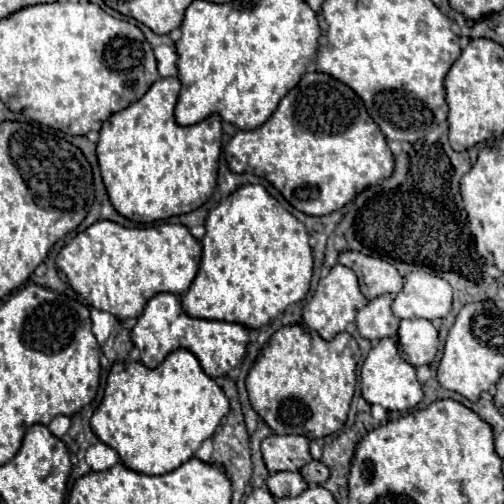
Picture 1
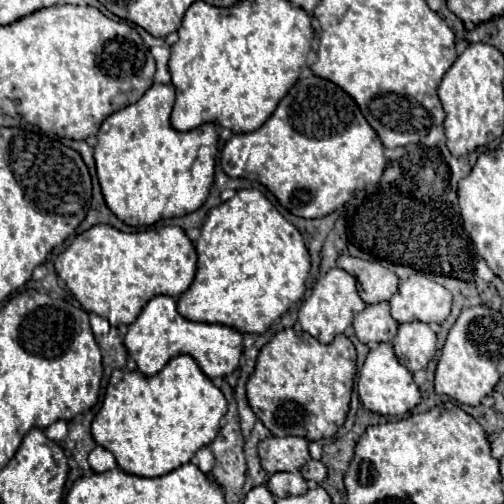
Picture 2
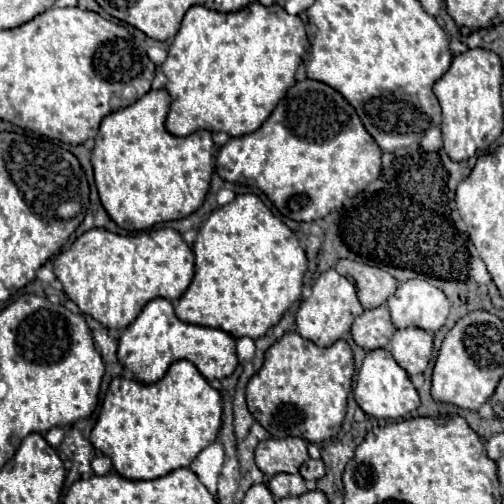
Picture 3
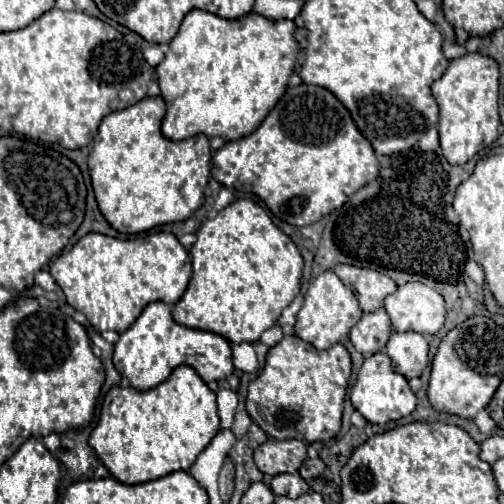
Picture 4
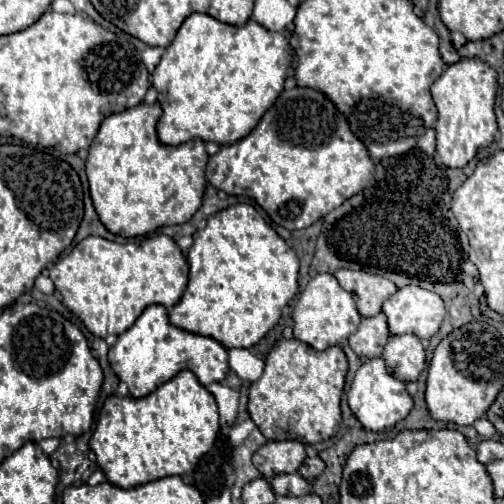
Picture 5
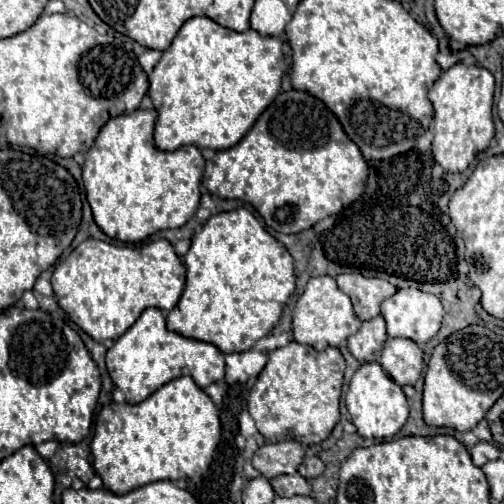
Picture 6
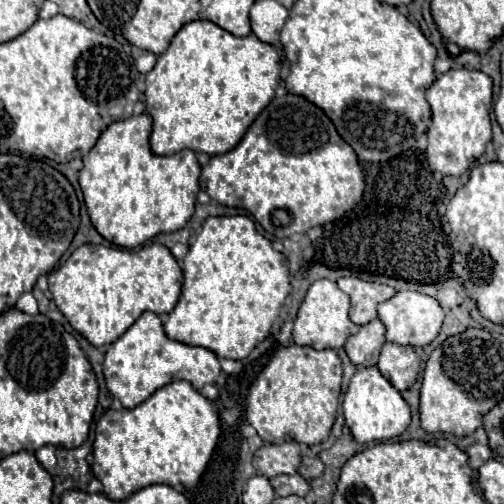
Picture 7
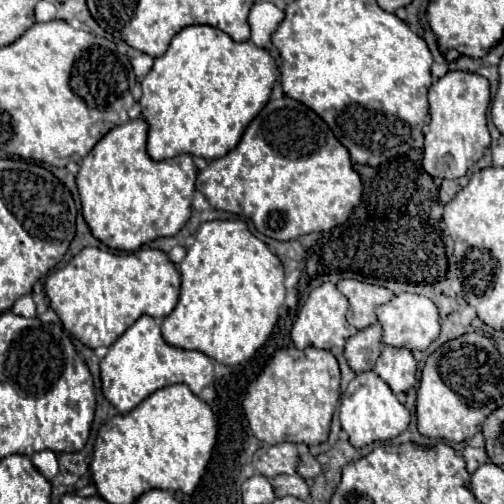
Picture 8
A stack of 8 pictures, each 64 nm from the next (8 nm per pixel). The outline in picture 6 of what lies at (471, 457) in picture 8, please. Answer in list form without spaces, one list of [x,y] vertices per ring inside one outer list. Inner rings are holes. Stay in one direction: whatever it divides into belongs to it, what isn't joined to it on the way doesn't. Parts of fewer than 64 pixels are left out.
[[[478,442],[478,444],[470,450],[470,454],[472,454],[472,462],[474,462],[476,466],[484,466],[486,462],[500,458],[500,448],[494,446],[494,444],[490,444],[490,442]]]

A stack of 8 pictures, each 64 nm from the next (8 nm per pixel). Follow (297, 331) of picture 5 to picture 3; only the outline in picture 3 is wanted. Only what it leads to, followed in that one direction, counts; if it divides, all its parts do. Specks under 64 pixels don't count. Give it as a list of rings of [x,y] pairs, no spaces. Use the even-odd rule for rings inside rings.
[[[330,268],[328,272],[320,274],[320,278],[312,286],[312,294],[300,304],[300,308],[296,312],[298,334],[302,338],[312,340],[314,344],[318,344],[318,334],[340,334],[340,338],[342,338],[342,334],[350,330],[354,318],[360,316],[362,310],[364,308],[356,296],[354,282],[350,278],[338,274],[334,268]]]

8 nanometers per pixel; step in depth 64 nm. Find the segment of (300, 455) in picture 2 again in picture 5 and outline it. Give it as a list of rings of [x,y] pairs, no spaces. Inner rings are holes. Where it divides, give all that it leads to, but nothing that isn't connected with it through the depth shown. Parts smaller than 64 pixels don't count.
[[[270,440],[254,452],[254,466],[264,478],[276,474],[296,474],[306,458],[304,444],[298,440]]]

